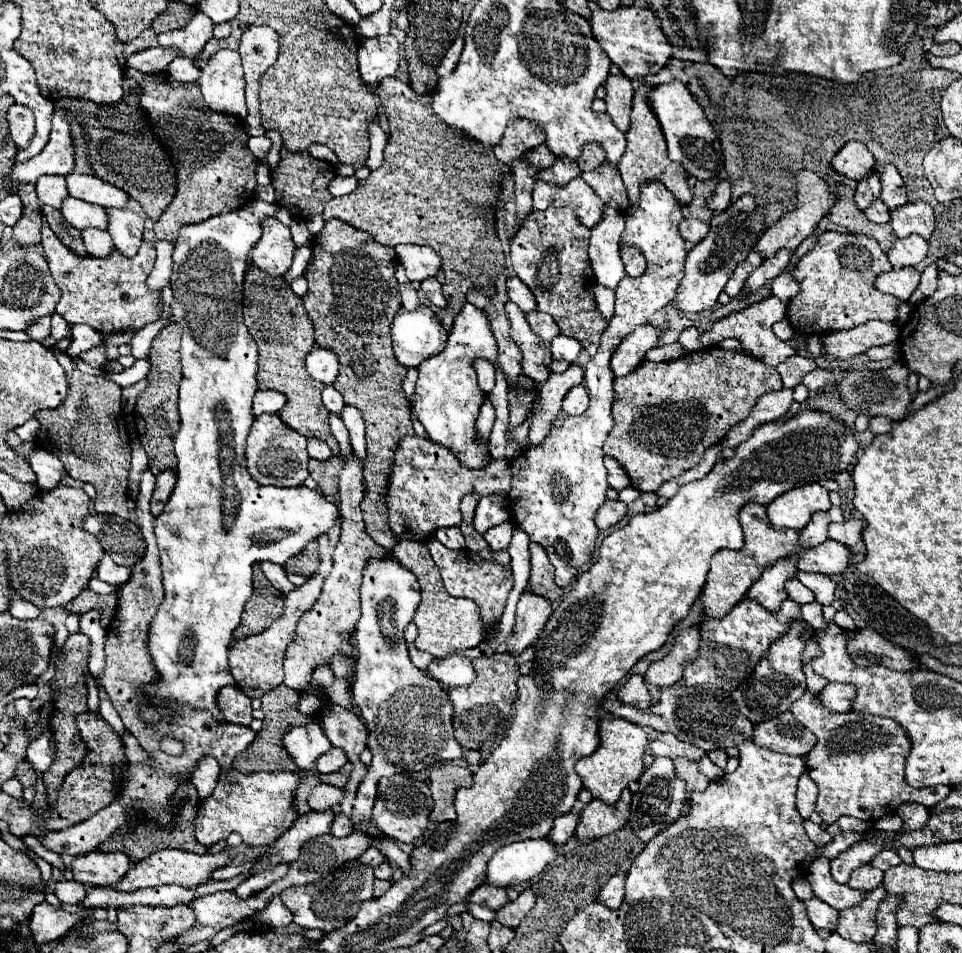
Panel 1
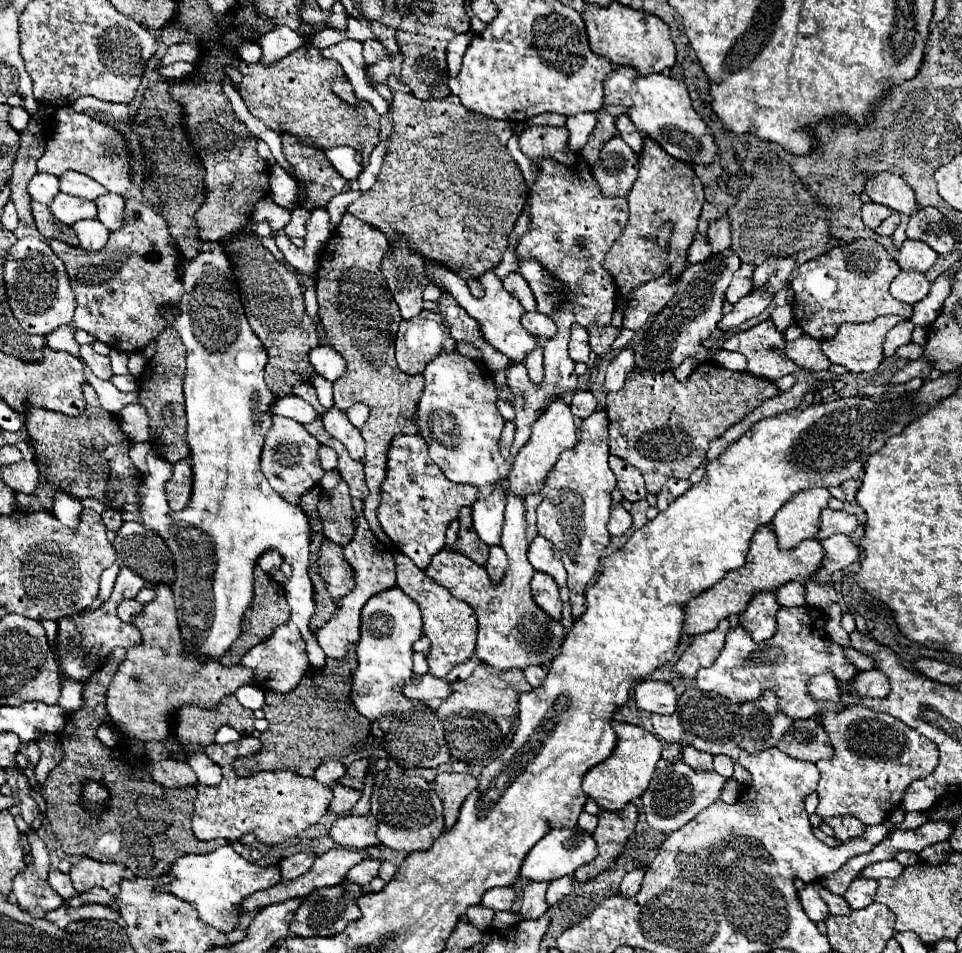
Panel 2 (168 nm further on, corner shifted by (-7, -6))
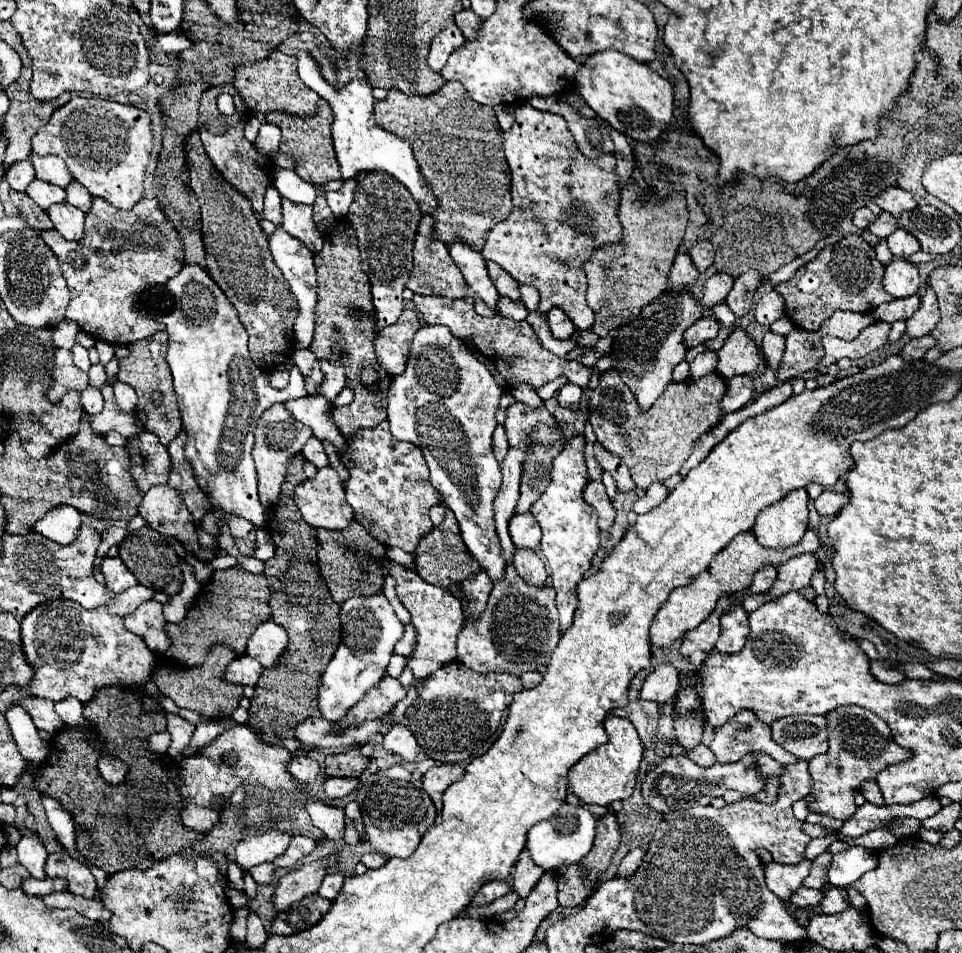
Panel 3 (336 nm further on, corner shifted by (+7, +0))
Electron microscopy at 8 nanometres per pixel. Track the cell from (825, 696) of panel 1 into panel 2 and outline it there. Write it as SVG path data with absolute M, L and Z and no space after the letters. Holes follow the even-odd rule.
M868 670L860 672L852 684L852 692L858 696L870 696L870 698L884 698L890 692L888 676L880 670Z

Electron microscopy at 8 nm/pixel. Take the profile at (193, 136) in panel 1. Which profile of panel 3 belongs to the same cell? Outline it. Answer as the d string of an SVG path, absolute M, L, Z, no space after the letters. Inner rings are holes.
M224 84L224 86L210 86L206 92L202 92L202 100L200 100L200 120L198 120L198 132L202 138L202 146L208 154L208 158L214 162L216 170L222 174L222 178L236 188L240 194L244 194L250 202L256 214L262 214L262 200L264 200L264 192L266 186L272 182L272 168L274 162L262 154L258 154L256 146L246 140L244 136L244 126L250 118L250 112L246 108L246 104L242 102L240 94L234 90L232 84ZM228 92L234 98L236 104L236 112L232 116L224 116L220 114L220 110L216 108L216 98L218 94Z

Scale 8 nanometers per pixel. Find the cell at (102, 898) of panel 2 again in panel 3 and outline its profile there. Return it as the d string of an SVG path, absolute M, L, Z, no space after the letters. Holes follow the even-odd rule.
M28 878L24 884L22 884L22 890L30 896L46 896L50 892L60 892L60 890L66 890L68 888L68 882L62 880L62 878L46 878L46 880L34 880L34 878Z

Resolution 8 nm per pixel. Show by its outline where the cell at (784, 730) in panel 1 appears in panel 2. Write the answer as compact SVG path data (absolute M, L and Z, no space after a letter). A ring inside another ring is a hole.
M816 718L794 720L790 734L784 736L778 748L792 758L800 758L808 762L832 758L832 752L834 752L826 730Z

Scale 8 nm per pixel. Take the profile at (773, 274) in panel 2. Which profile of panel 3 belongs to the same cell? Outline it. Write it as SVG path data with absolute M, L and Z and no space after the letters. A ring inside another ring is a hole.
M750 270L750 272L744 272L744 274L740 274L736 278L734 288L726 296L726 304L730 306L730 310L736 316L748 314L752 298L754 298L754 292L756 292L760 282L762 282L762 272L760 270Z

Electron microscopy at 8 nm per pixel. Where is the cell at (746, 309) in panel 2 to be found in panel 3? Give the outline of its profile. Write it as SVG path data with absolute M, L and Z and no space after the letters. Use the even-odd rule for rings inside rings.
M712 316L700 318L698 322L694 322L690 326L690 330L686 330L686 346L692 348L692 346L698 346L710 338L716 338L718 330L720 330L720 322L716 318L712 318Z

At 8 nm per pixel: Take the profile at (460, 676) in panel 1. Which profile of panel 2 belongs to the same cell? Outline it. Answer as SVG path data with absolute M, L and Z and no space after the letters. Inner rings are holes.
M432 674L424 676L414 676L408 686L402 688L402 694L408 700L418 700L418 702L430 702L430 700L442 700L448 698L452 688L442 680Z

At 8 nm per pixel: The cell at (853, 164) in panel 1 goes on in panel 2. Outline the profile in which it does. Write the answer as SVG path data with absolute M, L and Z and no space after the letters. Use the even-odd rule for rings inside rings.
M890 172L872 174L866 182L866 194L874 202L888 206L894 212L900 212L906 216L912 216L920 210L912 188L900 176L894 176Z

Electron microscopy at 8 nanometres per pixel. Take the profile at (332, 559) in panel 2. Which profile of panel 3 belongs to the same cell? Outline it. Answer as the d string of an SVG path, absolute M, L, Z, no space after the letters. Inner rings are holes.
M356 520L338 532L318 530L318 566L334 602L342 604L352 596L370 596L380 592L384 584L384 572L378 562L384 556L386 546L374 540Z

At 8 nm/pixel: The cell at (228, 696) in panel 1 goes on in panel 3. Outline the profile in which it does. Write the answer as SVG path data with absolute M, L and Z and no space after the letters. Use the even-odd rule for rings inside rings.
M214 646L208 652L208 656L206 656L206 660L204 660L202 666L184 668L170 666L170 670L166 670L166 666L160 666L160 668L156 668L156 672L154 672L152 678L154 678L156 686L160 688L160 692L164 696L172 698L176 706L200 712L200 714L204 714L210 720L222 722L222 720L226 720L226 718L232 716L232 712L238 708L238 702L242 698L242 686L234 686L234 684L222 682L224 666L228 666L234 658L236 658L236 654L230 648L226 648L226 646L220 646L220 648Z

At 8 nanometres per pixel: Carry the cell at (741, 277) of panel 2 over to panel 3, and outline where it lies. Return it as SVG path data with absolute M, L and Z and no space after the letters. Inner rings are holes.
M716 272L714 276L710 276L704 282L704 294L702 294L704 308L712 308L716 302L722 302L728 296L732 284L734 284L734 278L728 274Z

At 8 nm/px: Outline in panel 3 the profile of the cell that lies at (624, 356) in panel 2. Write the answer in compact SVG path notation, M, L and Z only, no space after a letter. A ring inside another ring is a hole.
M414 296L412 302L416 304L416 312L422 314L426 324L444 324L456 338L466 342L474 356L490 368L502 388L514 386L518 382L530 382L534 388L540 388L558 376L566 376L572 384L586 388L592 378L592 368L582 366L576 360L558 358L552 352L544 350L528 322L514 322L500 314L480 316L474 310L472 298L450 300L444 296Z

